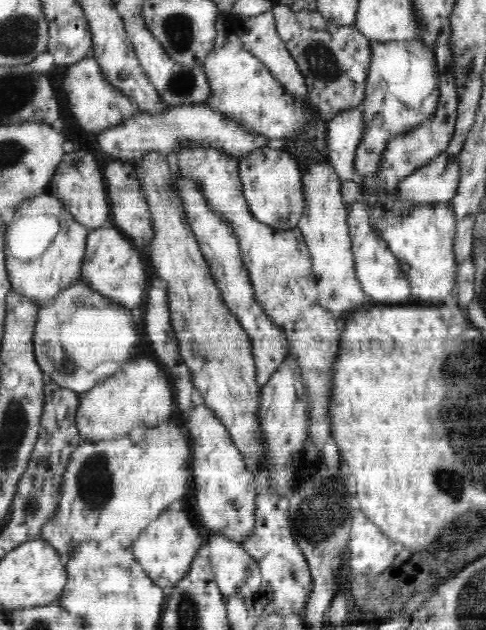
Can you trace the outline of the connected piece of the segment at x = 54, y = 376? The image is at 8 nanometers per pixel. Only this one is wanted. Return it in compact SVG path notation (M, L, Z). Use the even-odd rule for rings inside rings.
M79 279L71 284L71 288L67 288L40 307L37 314L35 332L33 332L33 347L37 363L39 363L41 372L43 372L48 383L55 383L60 387L84 393L91 390L91 388L99 384L102 380L107 380L112 374L120 371L122 364L126 363L125 360L123 362L105 360L97 368L87 371L68 360L63 345L61 345L61 324L69 322L71 316L75 314L78 308L87 308L87 306L89 308L105 308L105 306L117 305L117 303L114 303L113 300L107 298L105 295L93 291L93 288L90 288L85 282Z

